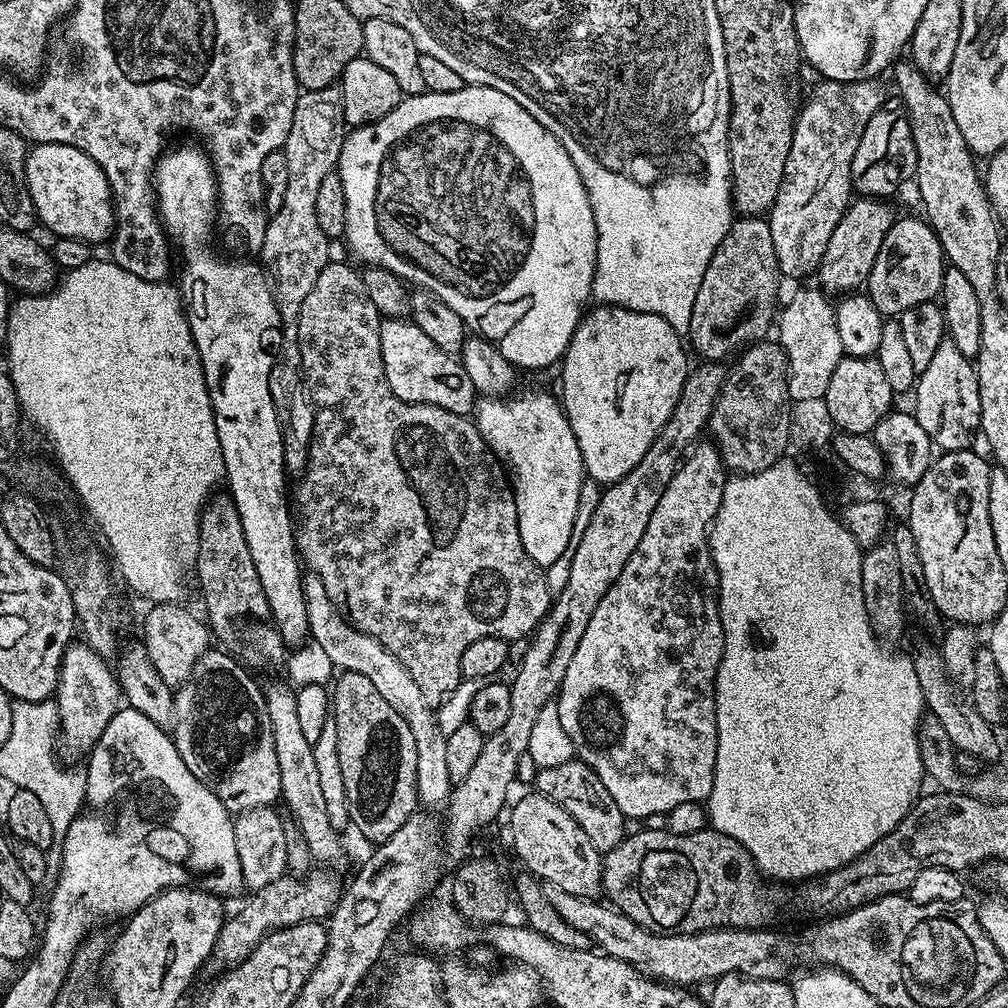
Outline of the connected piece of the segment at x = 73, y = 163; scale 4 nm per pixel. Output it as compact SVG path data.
M36 144L24 165L28 192L32 195L39 223L45 224L53 232L53 237L74 238L89 246L97 246L111 232L113 235L118 217L112 188L94 158L72 144Z

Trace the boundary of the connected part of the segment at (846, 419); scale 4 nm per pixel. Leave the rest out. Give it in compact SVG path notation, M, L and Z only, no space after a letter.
M848 356L838 362L834 370L834 378L830 378L830 386L824 395L826 410L830 410L830 418L841 433L863 436L875 433L881 419L893 411L894 393L890 382L886 382L886 374L882 374L882 366L875 358Z

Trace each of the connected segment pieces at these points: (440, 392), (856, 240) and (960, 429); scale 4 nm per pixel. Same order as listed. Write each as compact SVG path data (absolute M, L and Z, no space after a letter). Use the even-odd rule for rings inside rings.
M385 319L380 326L380 345L386 382L402 402L438 406L459 416L468 416L477 407L473 373L466 371L455 355L448 355L431 341L414 322Z
M856 198L849 203L844 211L844 216L838 222L834 234L830 234L828 248L824 252L824 258L818 265L818 277L820 284L828 292L844 292L842 294L852 294L857 291L859 286L867 285L870 270L874 270L874 258L878 258L878 250L882 250L882 242L894 223L893 216L888 214L887 208L882 205L885 203L876 201L872 198Z
M944 338L930 366L919 373L914 385L916 408L914 415L918 426L926 430L933 445L941 453L962 452L969 447L968 439L980 424L980 387L976 381L976 369L969 357L962 354L960 345L951 338Z

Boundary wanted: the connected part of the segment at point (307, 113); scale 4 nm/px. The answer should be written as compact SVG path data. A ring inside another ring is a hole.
M331 86L313 92L301 91L294 106L290 134L282 149L286 154L286 167L290 170L286 194L282 206L275 213L276 224L275 220L269 223L264 232L264 244L258 249L258 256L261 256L259 259L274 289L276 309L280 312L282 352L292 358L299 357L300 354L298 314L302 310L302 302L306 302L306 294L310 294L314 282L318 282L318 274L322 274L324 267L330 263L330 241L316 227L314 205L318 202L322 178L326 178L326 174L333 172L339 165L340 146L345 132L344 96L339 87Z

